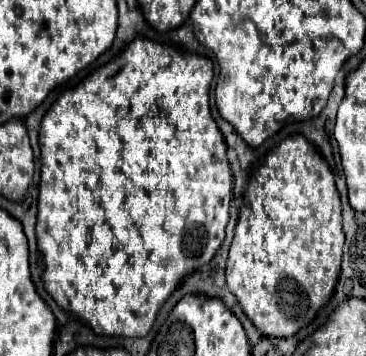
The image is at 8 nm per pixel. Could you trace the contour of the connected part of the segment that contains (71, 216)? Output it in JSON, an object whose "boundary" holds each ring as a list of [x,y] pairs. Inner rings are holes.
{"boundary":[[[135,37],[127,49],[105,67],[91,73],[75,89],[67,89],[47,111],[41,121],[39,145],[41,145],[41,183],[39,183],[39,215],[37,215],[37,241],[45,259],[43,279],[53,299],[67,311],[85,319],[97,335],[119,337],[143,337],[149,333],[159,307],[167,301],[181,279],[207,265],[219,245],[225,239],[225,227],[229,221],[229,207],[233,199],[231,167],[227,161],[227,145],[211,117],[209,109],[209,85],[213,79],[213,63],[207,57],[199,57],[189,51],[181,51],[169,44],[145,37]]]}

